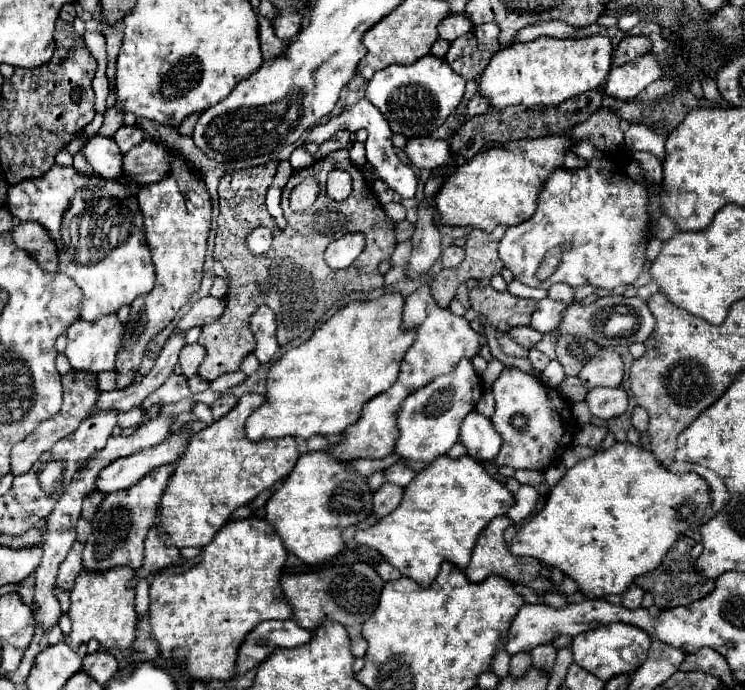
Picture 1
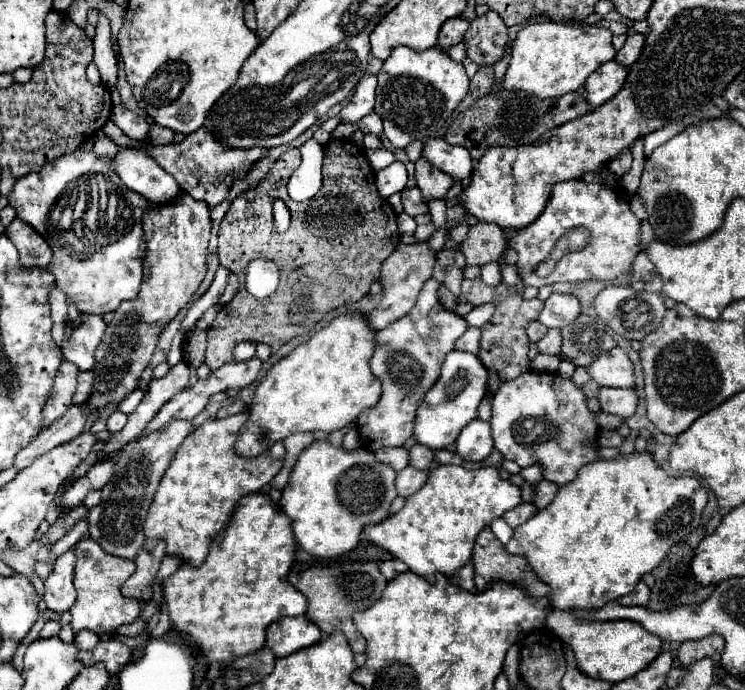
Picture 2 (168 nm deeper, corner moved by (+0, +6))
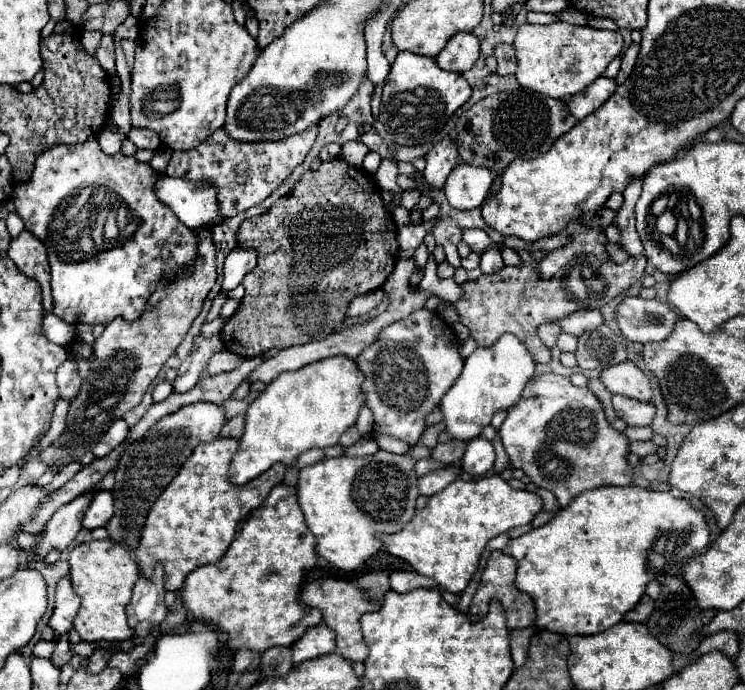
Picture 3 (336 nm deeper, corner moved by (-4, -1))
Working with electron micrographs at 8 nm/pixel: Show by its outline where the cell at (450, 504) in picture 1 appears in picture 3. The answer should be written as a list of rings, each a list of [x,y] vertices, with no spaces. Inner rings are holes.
[[[493,473],[479,481],[453,481],[445,491],[433,495],[425,509],[405,525],[403,531],[385,535],[385,549],[405,559],[417,573],[435,579],[447,591],[461,595],[473,575],[489,539],[517,525],[529,525],[541,511],[543,501],[537,493],[517,491],[501,475]]]

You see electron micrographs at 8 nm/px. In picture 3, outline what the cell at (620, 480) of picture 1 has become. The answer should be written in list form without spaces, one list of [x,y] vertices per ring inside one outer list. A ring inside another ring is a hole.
[[[601,487],[581,493],[573,503],[561,509],[549,523],[511,539],[503,553],[515,557],[515,587],[527,593],[535,605],[539,629],[559,635],[597,635],[623,619],[639,599],[651,579],[671,567],[705,551],[709,545],[709,527],[689,501],[675,499],[671,493],[645,491],[641,487]]]

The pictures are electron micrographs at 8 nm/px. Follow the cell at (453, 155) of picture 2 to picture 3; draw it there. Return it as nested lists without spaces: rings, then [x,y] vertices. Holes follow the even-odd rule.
[[[457,165],[447,181],[445,181],[445,195],[451,207],[455,209],[475,209],[481,207],[493,183],[493,173],[485,167],[473,165]]]

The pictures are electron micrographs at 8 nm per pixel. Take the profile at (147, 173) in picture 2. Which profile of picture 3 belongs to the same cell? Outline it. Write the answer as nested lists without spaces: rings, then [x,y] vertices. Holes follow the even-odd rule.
[[[163,175],[159,177],[155,191],[189,229],[209,229],[225,219],[217,205],[217,189],[209,181],[193,183]]]

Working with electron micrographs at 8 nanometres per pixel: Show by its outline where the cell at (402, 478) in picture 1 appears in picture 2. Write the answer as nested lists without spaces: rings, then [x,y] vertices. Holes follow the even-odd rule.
[[[415,444],[409,450],[409,466],[415,470],[429,470],[433,466],[433,452],[429,452],[429,448],[421,448],[419,444]]]

